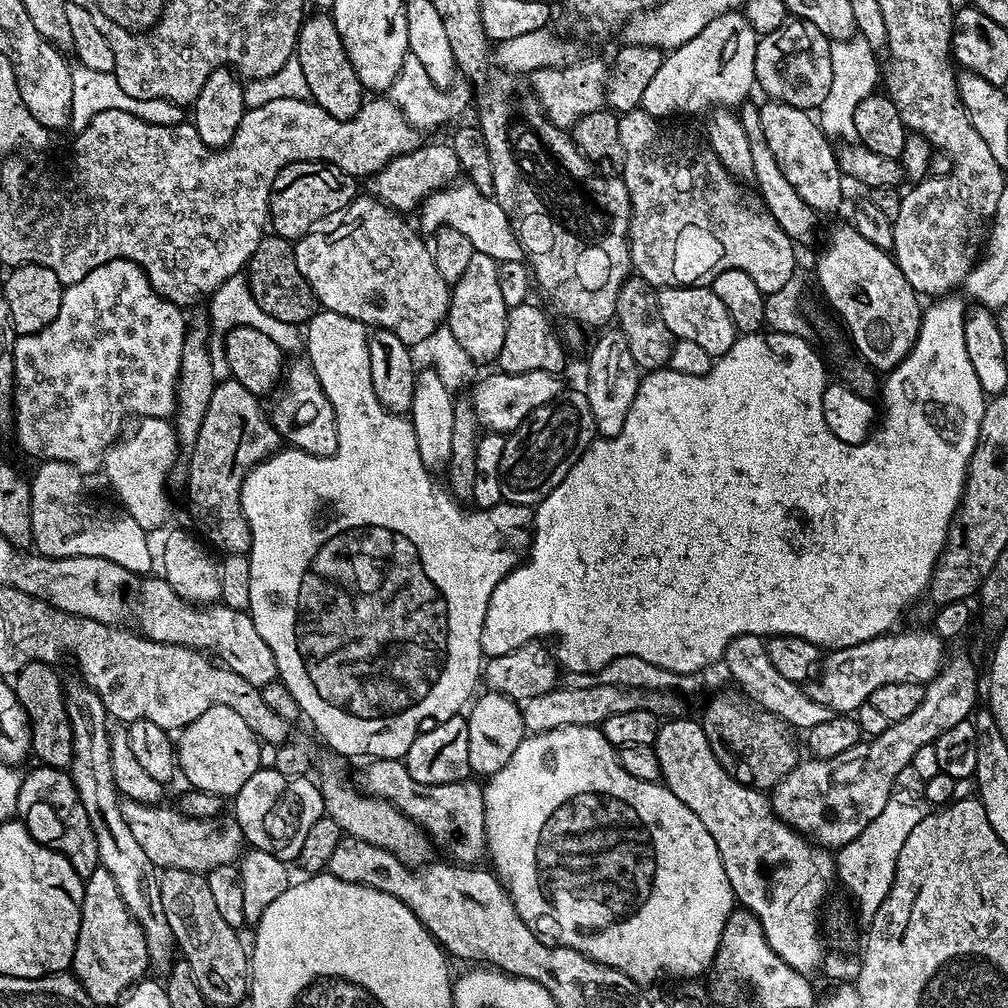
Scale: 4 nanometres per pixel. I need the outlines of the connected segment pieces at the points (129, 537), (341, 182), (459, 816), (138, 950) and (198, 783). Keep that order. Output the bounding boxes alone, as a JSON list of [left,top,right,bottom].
[[30,460,152,574],[268,160,358,242],[358,760,488,866],[71,868,149,1006],[175,706,262,798]]

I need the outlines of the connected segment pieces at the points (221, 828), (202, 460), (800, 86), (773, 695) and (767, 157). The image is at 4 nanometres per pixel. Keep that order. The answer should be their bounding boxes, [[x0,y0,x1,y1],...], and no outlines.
[[121,799,246,874],[188,378,282,556],[754,19,830,110],[722,636,833,730],[738,100,820,245]]

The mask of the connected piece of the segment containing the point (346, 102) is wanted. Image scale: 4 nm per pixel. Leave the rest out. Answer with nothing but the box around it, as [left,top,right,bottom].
[294,15,366,120]

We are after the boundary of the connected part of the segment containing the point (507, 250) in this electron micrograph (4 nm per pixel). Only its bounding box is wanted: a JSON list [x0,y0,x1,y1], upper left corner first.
[418,182,521,258]

